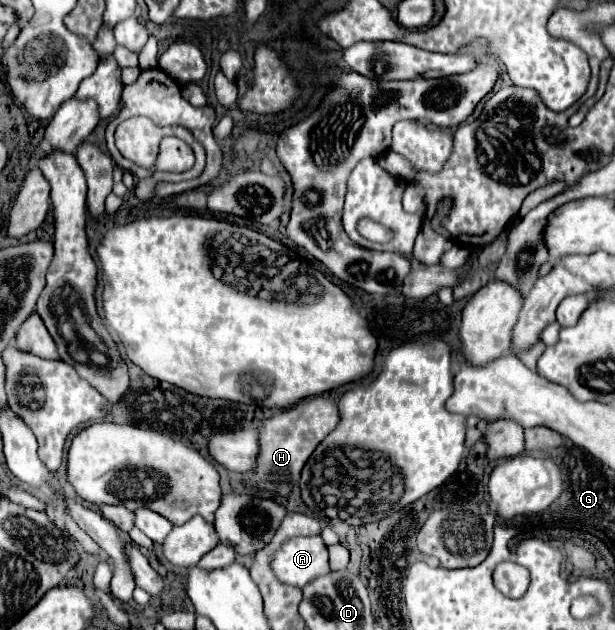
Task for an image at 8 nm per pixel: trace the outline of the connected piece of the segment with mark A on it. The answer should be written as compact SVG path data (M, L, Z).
M320 535L290 537L272 553L270 567L278 581L304 589L304 585L330 573L328 549Z

